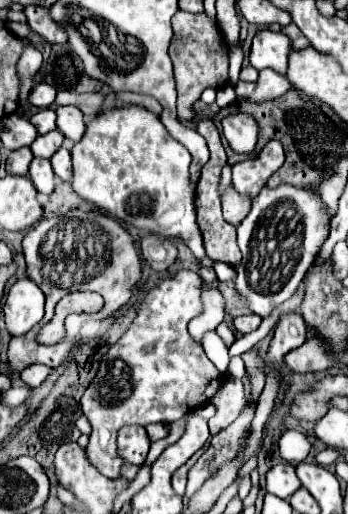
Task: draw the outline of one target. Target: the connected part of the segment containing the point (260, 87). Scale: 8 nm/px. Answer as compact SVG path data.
M264 69L260 71L260 77L256 81L256 87L254 87L254 93L246 91L244 83L240 81L238 83L240 87L236 87L236 91L240 89L240 97L242 99L248 99L248 101L266 101L266 99L276 99L280 95L284 95L292 85L288 83L286 77L280 77L280 73L276 71L270 71L270 69Z

